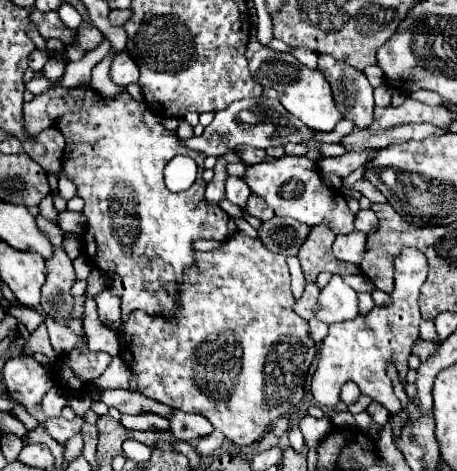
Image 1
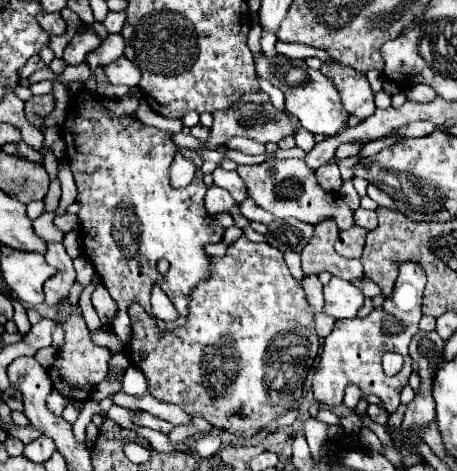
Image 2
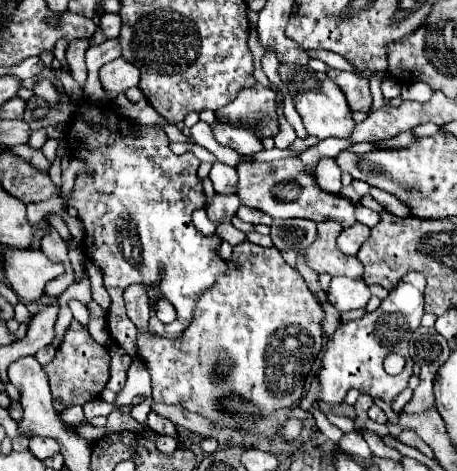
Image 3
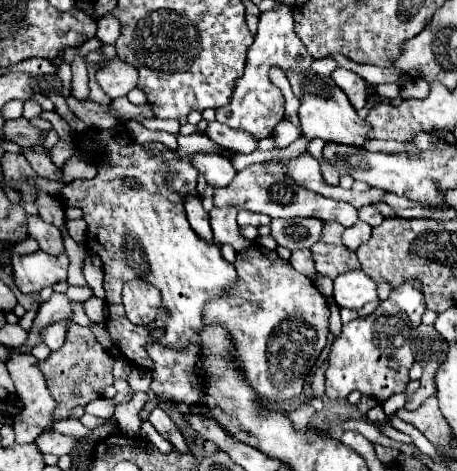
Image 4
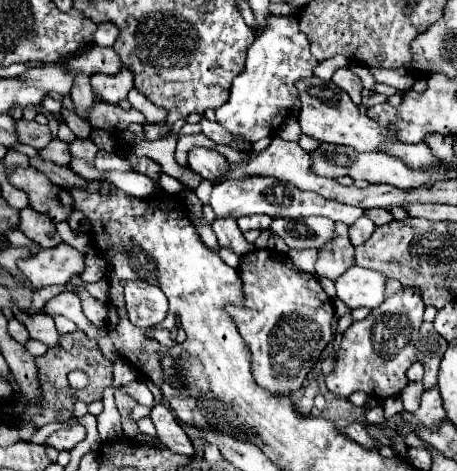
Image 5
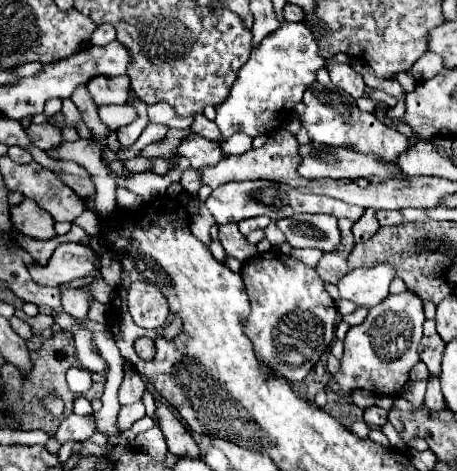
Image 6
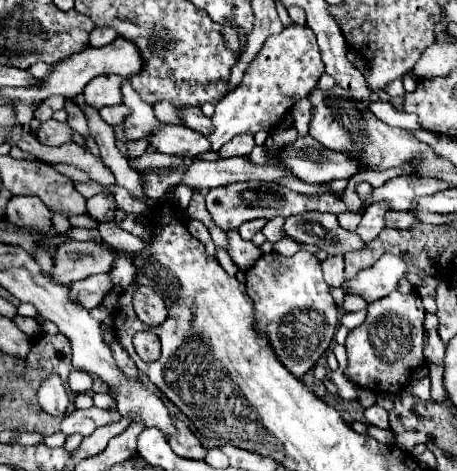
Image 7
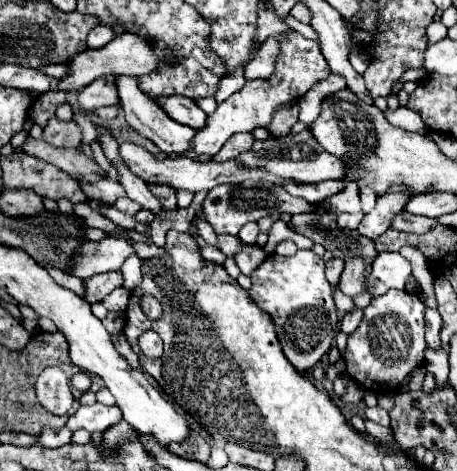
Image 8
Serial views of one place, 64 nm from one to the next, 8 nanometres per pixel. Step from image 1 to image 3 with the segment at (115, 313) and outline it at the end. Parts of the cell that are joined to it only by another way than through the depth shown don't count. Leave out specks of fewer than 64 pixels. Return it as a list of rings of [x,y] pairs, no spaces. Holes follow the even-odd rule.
[[[88,264],[88,274],[90,274],[90,282],[92,282],[92,300],[104,310],[110,310],[110,296],[106,292],[106,288],[102,286],[102,276],[100,270],[94,264]]]

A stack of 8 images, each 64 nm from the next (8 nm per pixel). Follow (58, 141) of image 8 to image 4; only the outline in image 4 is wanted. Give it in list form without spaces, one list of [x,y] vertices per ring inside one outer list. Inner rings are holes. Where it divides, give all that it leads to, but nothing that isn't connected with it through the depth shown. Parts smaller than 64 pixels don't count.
[[[16,118],[16,120],[6,120],[4,128],[2,128],[2,136],[4,140],[10,140],[18,146],[28,146],[32,148],[40,136],[40,128],[32,126],[26,118]]]

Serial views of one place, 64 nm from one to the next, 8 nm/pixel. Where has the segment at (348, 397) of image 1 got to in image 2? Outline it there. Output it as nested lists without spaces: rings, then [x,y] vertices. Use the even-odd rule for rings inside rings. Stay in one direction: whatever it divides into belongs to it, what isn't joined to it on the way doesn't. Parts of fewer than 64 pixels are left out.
[[[354,384],[346,386],[346,390],[344,390],[344,404],[348,408],[356,408],[356,404],[358,404],[360,398],[362,398],[362,392],[360,392],[358,386],[354,386]]]

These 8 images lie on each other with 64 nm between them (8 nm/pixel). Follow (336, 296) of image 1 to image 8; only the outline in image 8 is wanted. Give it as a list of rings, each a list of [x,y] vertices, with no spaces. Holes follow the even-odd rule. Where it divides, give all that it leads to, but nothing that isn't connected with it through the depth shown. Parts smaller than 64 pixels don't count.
[[[382,252],[374,258],[364,286],[372,296],[386,294],[390,288],[402,290],[410,276],[410,264],[400,252]]]

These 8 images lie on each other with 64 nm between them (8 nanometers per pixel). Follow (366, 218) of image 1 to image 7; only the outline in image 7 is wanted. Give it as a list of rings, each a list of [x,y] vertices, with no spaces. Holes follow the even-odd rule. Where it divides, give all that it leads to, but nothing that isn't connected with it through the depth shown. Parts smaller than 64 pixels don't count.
[[[386,212],[384,214],[386,218],[386,226],[388,228],[398,228],[398,230],[404,230],[404,228],[412,228],[412,224],[416,224],[418,220],[410,214],[410,212]]]

